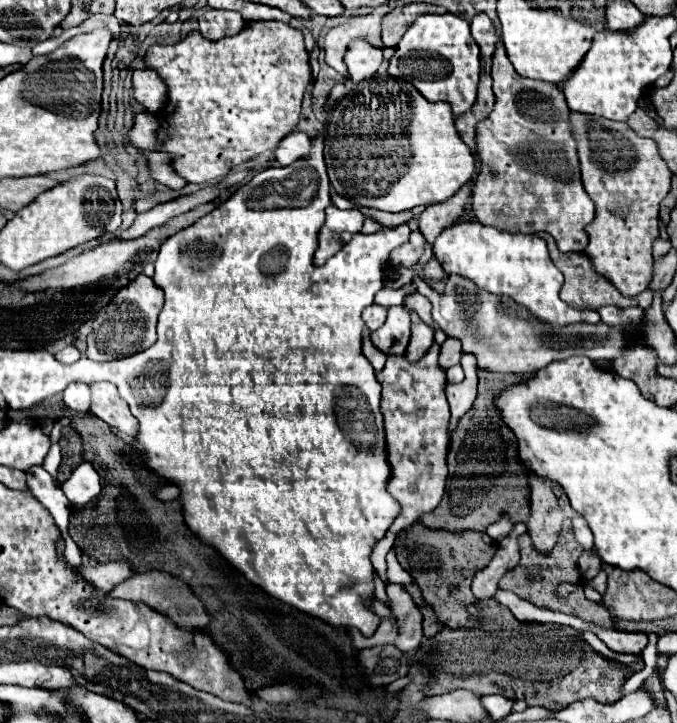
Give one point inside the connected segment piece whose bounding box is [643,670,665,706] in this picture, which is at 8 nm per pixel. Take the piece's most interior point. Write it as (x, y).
(653, 684)

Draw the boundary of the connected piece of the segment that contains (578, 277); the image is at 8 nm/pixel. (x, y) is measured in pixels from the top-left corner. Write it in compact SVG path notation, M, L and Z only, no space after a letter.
M541 234L543 238L545 238L545 242L547 242L547 246L549 246L549 254L551 254L551 260L553 260L553 264L563 272L563 276L565 276L565 284L563 284L563 288L561 288L561 298L563 298L563 302L567 302L567 304L571 304L571 306L575 306L575 308L589 308L589 310L597 310L597 308L601 308L601 306L607 306L607 304L611 304L611 306L616 306L619 308L627 308L630 306L641 306L641 308L645 308L645 304L649 302L649 290L645 290L643 294L639 294L639 296L635 296L635 298L625 298L613 284L609 284L605 278L601 278L599 274L595 274L595 270L593 270L593 266L591 266L591 262L589 262L589 258L585 258L585 254L561 254L559 250L557 250L557 244L555 244L555 240L549 236L549 234Z

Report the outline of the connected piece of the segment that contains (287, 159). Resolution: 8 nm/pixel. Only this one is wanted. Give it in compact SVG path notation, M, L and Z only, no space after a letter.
M291 132L277 146L275 158L281 166L289 166L301 158L307 158L309 152L311 152L311 138L303 132Z

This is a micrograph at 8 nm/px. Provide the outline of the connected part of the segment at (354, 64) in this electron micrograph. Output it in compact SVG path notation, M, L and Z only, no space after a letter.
M355 40L347 50L345 62L349 66L349 82L357 84L379 70L383 64L383 52L369 46L365 40Z

